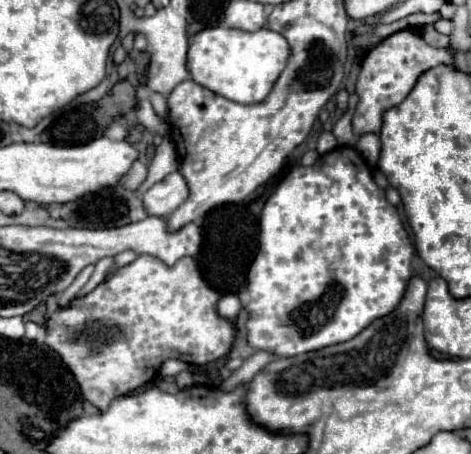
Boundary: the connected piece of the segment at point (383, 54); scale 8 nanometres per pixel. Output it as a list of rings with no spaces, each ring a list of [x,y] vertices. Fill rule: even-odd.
[[[405,27],[397,33],[393,33],[379,47],[369,51],[363,59],[363,69],[359,73],[357,87],[355,87],[355,91],[359,93],[359,103],[357,103],[357,109],[353,115],[355,135],[367,133],[367,131],[379,133],[383,111],[399,105],[409,95],[409,91],[413,89],[417,77],[423,71],[427,71],[435,65],[441,65],[441,63],[451,65],[453,63],[451,53],[447,49],[435,49],[435,47],[427,45],[421,39],[421,35],[415,35],[411,31],[411,27]]]

